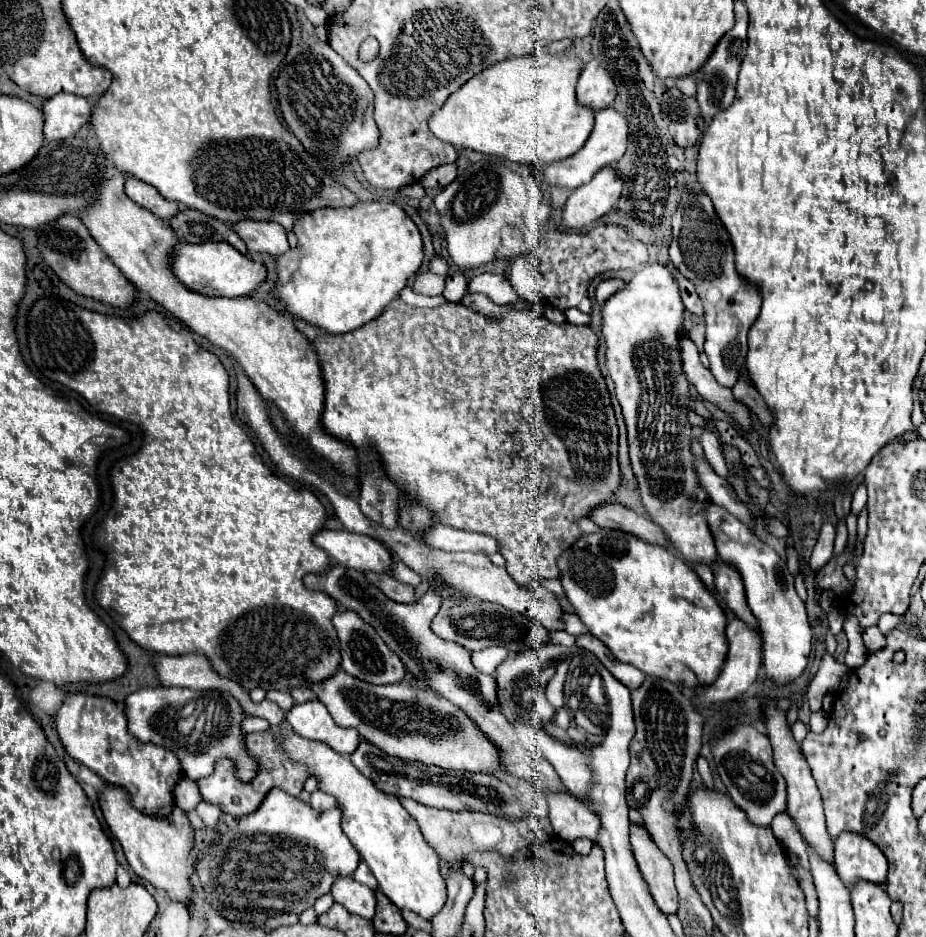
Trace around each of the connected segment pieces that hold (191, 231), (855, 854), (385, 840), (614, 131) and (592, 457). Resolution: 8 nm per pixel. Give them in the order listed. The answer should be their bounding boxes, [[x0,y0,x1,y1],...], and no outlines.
[[170,208,248,254],[834,832,888,888],[276,724,446,920],[538,108,628,190],[312,298,620,586]]

